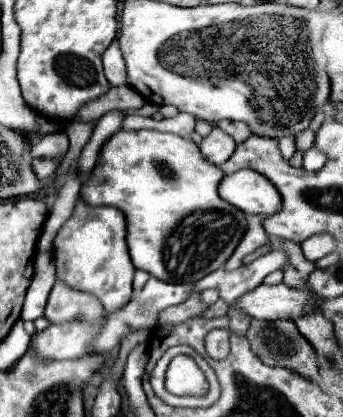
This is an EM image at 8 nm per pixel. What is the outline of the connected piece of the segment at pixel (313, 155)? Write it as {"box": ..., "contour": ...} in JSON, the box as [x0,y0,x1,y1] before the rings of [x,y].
{"box":[304,148,326,172],"contour":[[[310,148],[306,154],[304,154],[304,168],[308,172],[318,172],[326,162],[326,156],[322,152],[318,152],[316,148]]]}

